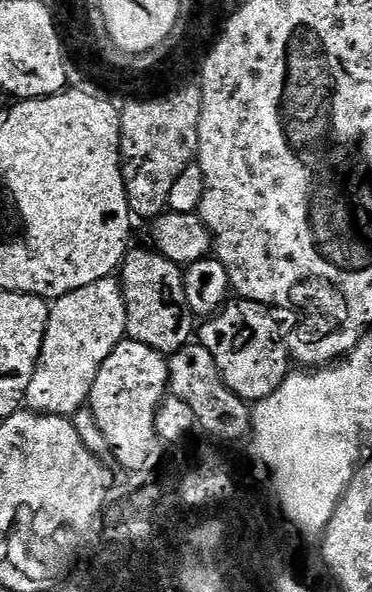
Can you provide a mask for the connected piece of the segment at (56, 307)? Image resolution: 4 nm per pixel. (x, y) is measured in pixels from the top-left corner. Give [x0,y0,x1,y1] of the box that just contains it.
[24,278,127,417]

